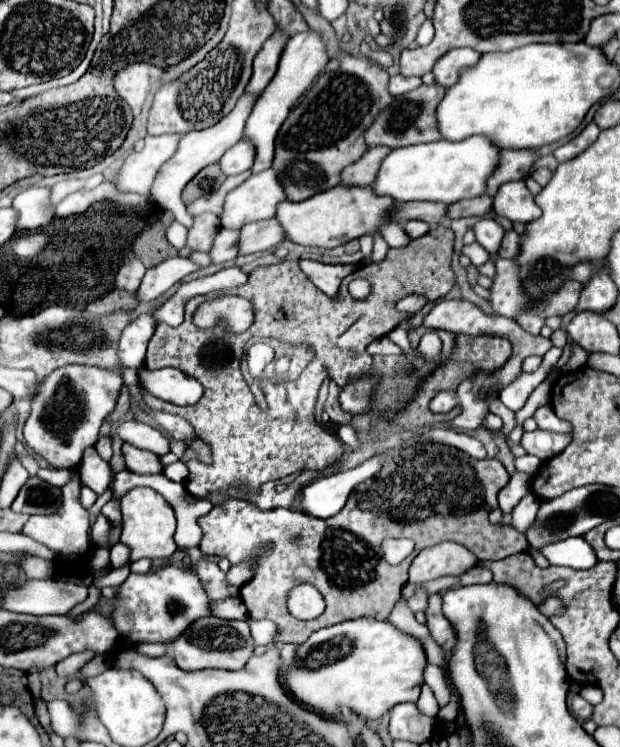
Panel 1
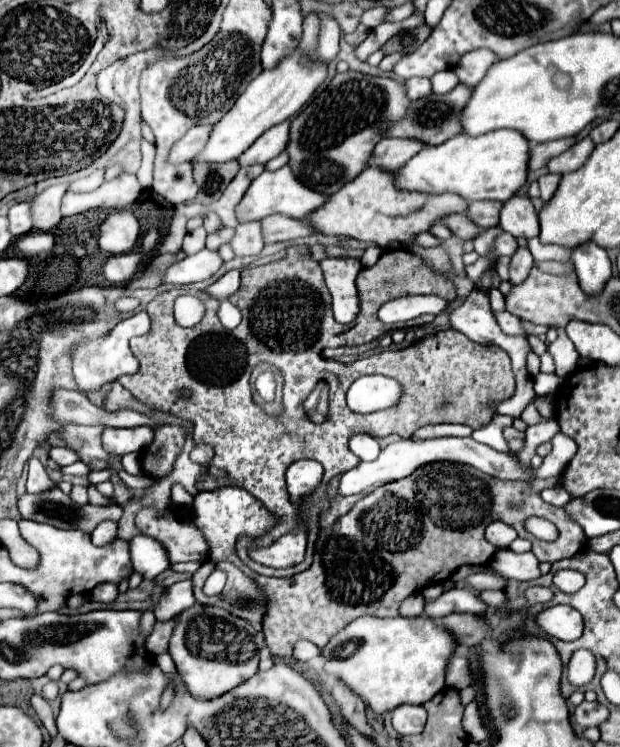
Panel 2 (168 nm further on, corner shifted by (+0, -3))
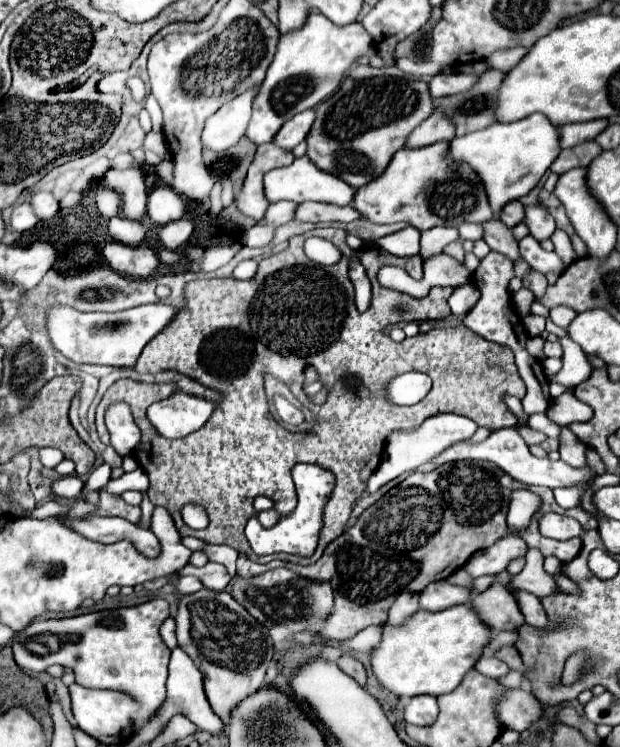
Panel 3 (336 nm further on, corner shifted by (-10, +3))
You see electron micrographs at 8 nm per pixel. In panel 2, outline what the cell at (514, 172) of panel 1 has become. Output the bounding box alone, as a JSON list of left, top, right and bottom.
[529,138,575,170]

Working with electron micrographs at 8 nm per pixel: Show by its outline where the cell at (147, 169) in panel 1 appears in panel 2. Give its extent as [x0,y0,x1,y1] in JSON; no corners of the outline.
[169,126,211,164]

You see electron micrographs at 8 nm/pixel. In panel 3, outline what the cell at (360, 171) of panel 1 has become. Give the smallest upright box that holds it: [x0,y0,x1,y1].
[407,110,455,148]

